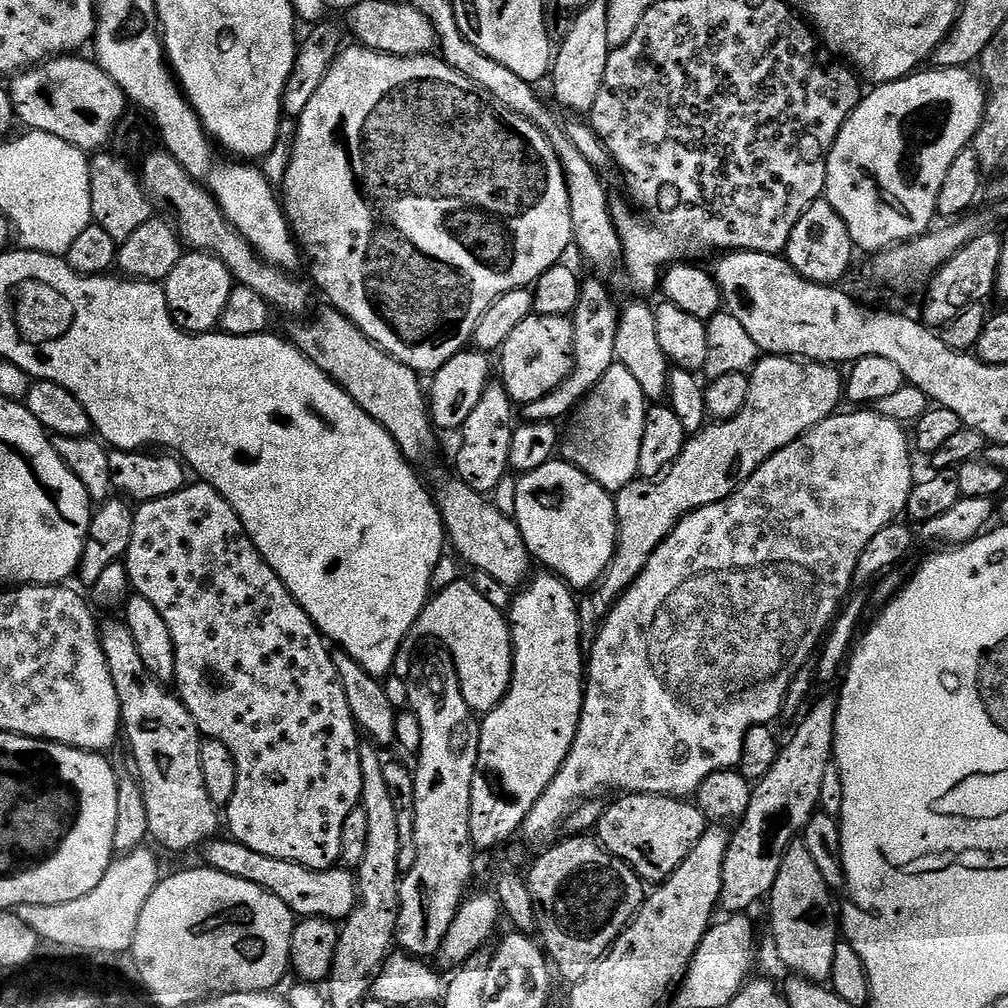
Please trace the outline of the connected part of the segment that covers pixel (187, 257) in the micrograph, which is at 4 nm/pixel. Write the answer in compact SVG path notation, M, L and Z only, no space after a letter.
M188 250L181 255L174 270L170 270L168 277L162 281L162 287L168 303L168 313L172 315L177 328L181 332L203 334L213 331L219 325L234 281L221 260L217 260L209 252Z

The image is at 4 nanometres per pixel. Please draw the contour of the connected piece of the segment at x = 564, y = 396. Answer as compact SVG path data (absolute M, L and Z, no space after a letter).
M587 279L583 281L580 301L570 319L574 330L572 359L578 362L578 370L573 370L554 391L546 394L546 398L538 398L538 402L523 405L522 412L525 416L523 419L527 423L560 422L560 419L563 421L580 401L594 390L594 386L598 386L602 374L606 374L606 370L610 370L610 366L616 363L614 334L620 321L620 313L617 305L612 305L611 294L598 281Z

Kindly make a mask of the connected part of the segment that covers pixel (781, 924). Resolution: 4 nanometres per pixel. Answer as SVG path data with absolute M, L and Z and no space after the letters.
M793 842L782 858L782 866L778 866L778 878L774 878L774 886L767 897L768 916L772 919L772 944L776 947L776 956L789 968L789 973L802 980L817 982L831 981L834 970L834 950L841 939L842 932L838 927L838 908L832 905L833 889L829 888L826 878L818 870L810 850L802 842Z

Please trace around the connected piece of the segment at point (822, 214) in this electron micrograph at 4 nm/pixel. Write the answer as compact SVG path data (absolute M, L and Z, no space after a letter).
M821 198L804 211L802 218L798 218L798 226L794 226L790 234L786 259L795 272L810 282L836 286L841 283L840 279L847 274L848 267L852 264L852 252L854 253L854 245L850 230L846 230L846 222L842 222L838 210L830 206L827 198Z

